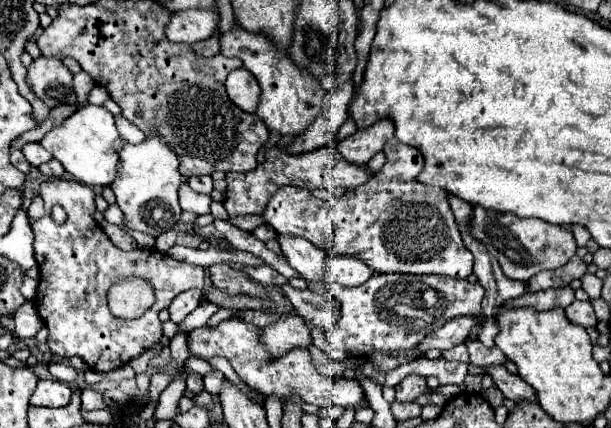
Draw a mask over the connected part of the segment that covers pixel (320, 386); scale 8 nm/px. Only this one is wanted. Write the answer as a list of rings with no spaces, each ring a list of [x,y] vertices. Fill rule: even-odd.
[[[228,319],[222,321],[216,329],[206,329],[200,327],[188,335],[188,349],[190,355],[210,359],[210,357],[226,357],[238,377],[248,383],[252,389],[264,393],[264,395],[276,395],[280,399],[288,397],[298,397],[302,403],[314,405],[314,407],[328,407],[328,405],[338,405],[338,407],[356,407],[360,397],[364,395],[360,383],[356,379],[344,379],[344,377],[326,377],[320,375],[312,361],[310,353],[304,349],[292,349],[290,353],[284,355],[284,359],[268,361],[268,355],[264,347],[258,341],[260,329],[244,323],[240,319]]]

